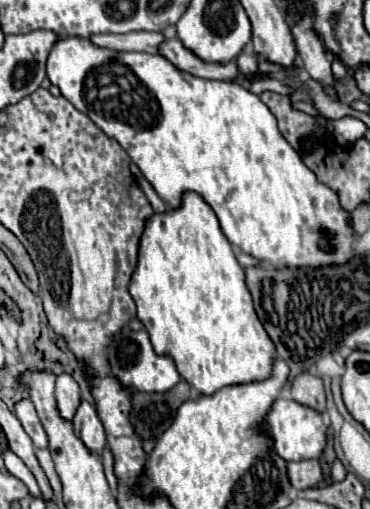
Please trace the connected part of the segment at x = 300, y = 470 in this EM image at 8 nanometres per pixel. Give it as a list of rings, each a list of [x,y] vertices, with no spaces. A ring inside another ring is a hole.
[[[317,460],[289,462],[287,476],[295,490],[307,490],[307,488],[313,488],[321,480],[321,466]]]

